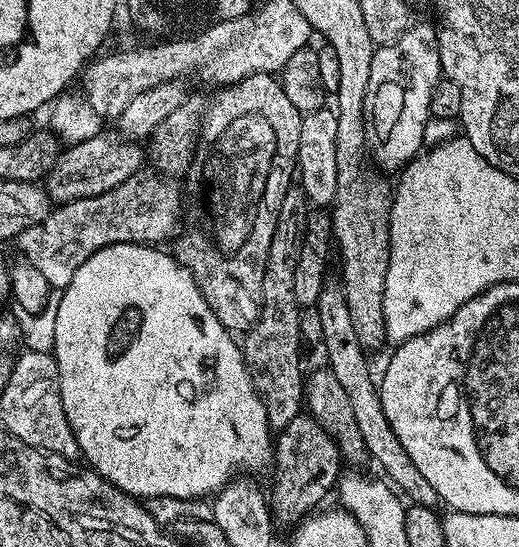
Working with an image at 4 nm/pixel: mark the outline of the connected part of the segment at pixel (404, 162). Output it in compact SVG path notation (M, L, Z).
M416 22L408 27L402 38L398 38L398 42L373 51L370 86L366 86L364 125L371 163L385 173L407 168L425 147L423 130L430 117L430 98L434 86L442 79L437 35L433 25L431 28L428 24Z

